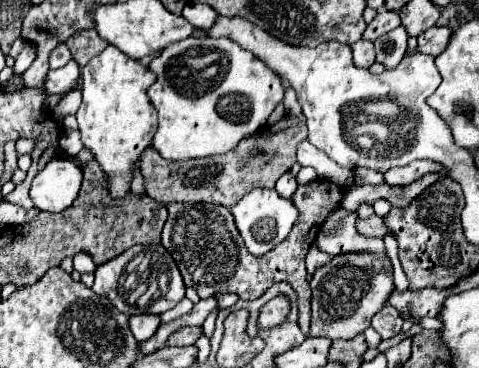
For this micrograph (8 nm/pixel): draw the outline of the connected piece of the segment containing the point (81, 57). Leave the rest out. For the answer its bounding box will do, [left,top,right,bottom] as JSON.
[66,29,108,67]

